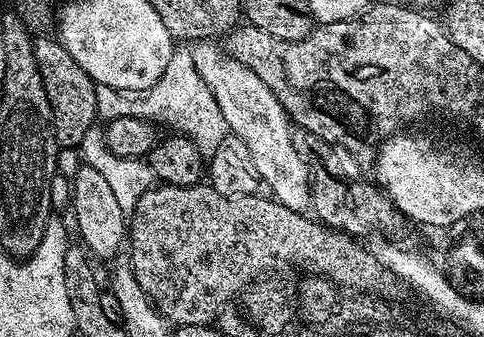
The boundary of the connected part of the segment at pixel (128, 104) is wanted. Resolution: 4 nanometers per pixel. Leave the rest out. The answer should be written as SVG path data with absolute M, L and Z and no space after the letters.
M177 46L170 57L170 65L166 65L166 73L158 79L150 89L136 91L136 97L129 97L127 93L114 93L114 88L110 88L110 93L114 99L102 99L102 95L94 95L94 107L101 120L109 121L118 117L134 117L147 119L153 125L159 125L164 119L164 107L188 107L188 111L216 111L222 115L219 107L208 107L208 95L210 89L206 81L198 73L197 66L194 65L194 57L191 50L186 46Z

